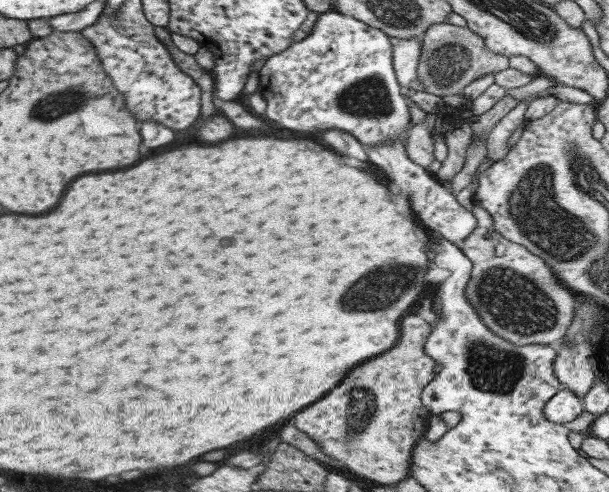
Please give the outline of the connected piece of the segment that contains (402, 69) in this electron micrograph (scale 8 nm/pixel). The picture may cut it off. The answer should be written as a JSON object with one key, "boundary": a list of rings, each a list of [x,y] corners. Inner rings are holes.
{"boundary":[[[390,37],[390,45],[392,45],[392,70],[397,83],[414,92],[424,91],[424,85],[416,77],[416,66],[418,66],[418,56],[420,56],[420,38]]]}

